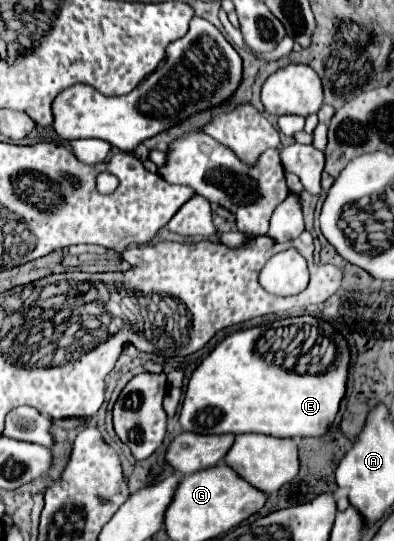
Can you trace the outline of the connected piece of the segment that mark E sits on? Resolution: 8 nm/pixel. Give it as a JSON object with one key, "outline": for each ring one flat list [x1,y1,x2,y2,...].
{"outline":[[253,327,229,334,191,374,185,390,185,398,179,412,179,424,185,432,195,434,245,434,257,432,277,438,303,438,303,436,323,436,335,420,341,398,345,396,347,368,349,368,349,346,343,336,333,334,335,342,335,362,325,374,295,374,287,372,277,364,265,362,259,354,253,352,253,344,261,336,261,328]]}

